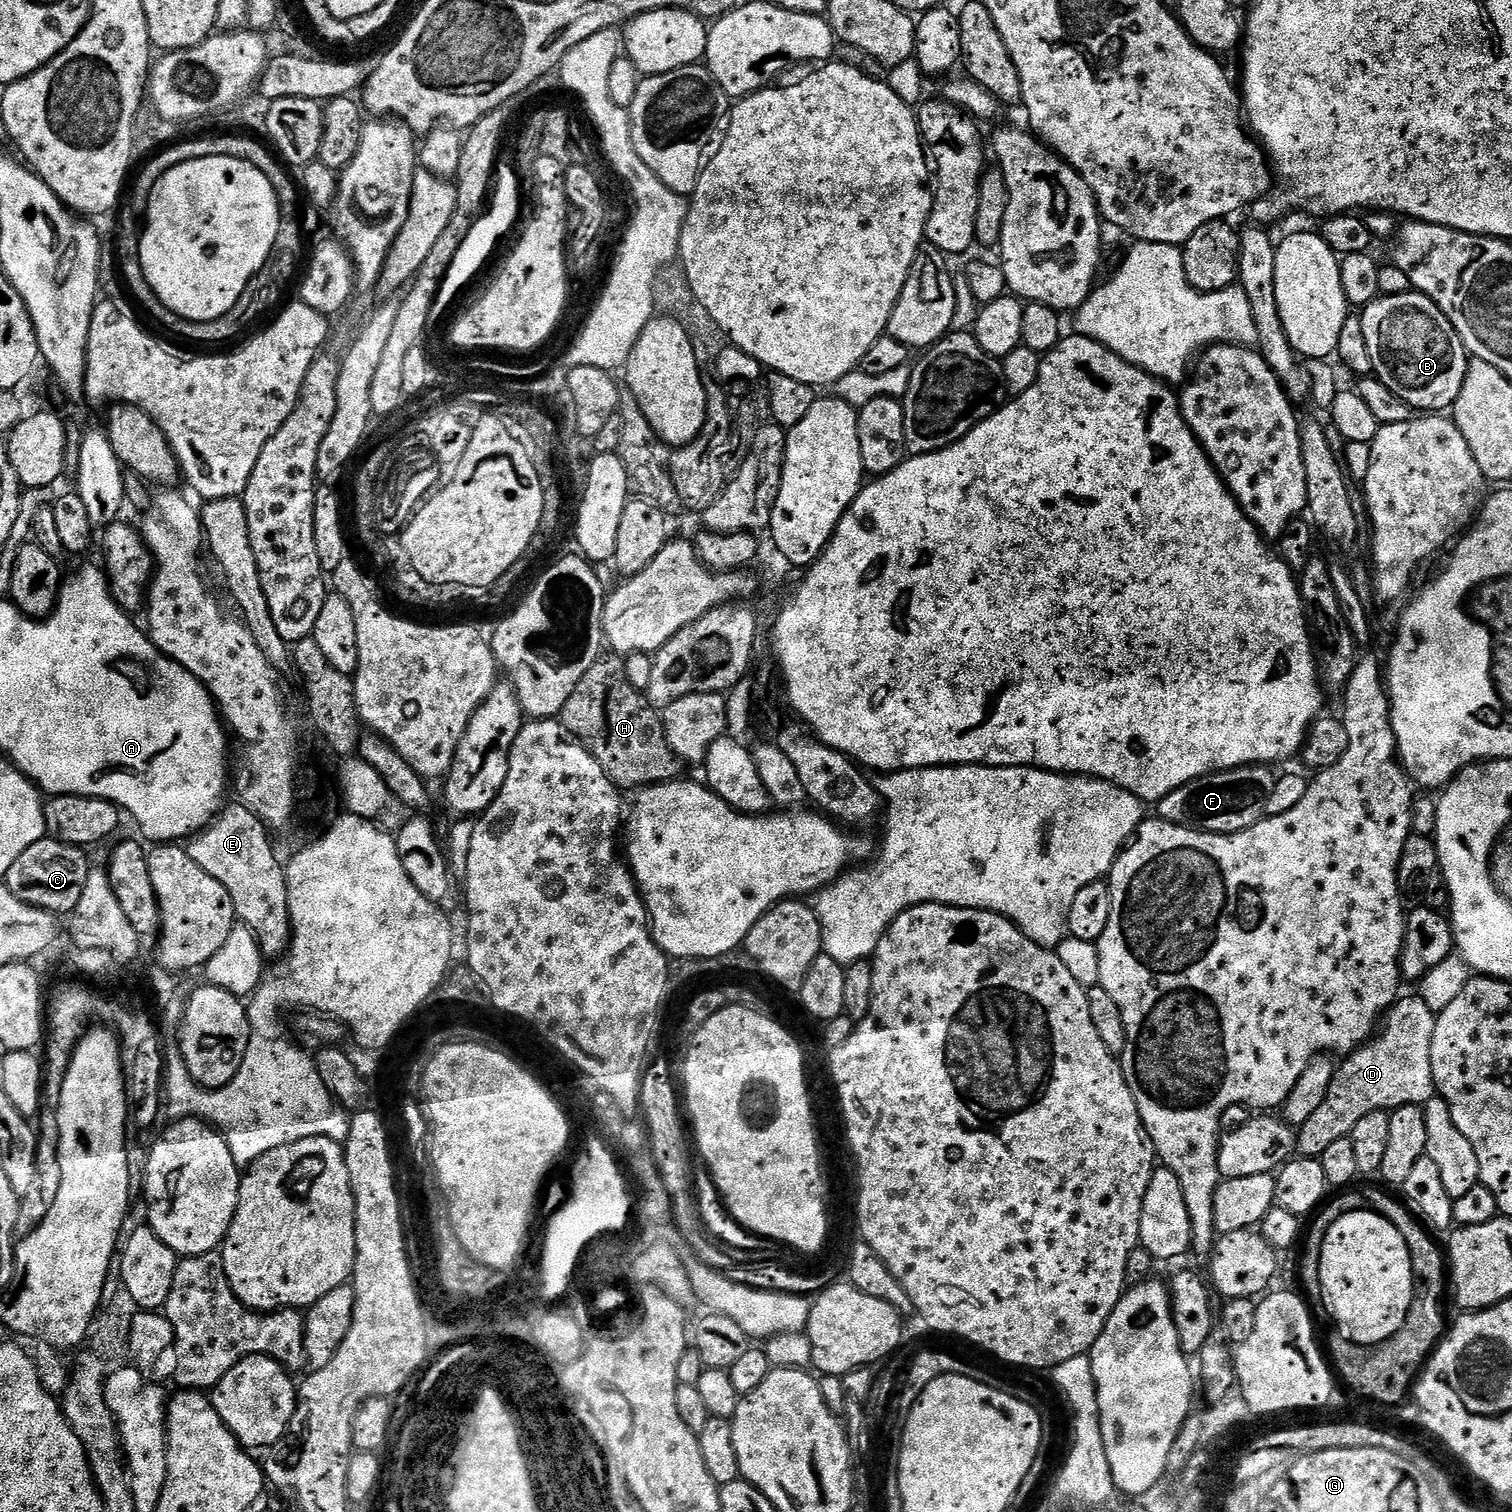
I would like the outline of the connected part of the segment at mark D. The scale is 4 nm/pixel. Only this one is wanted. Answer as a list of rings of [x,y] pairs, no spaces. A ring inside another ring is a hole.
[[[1404,994],[1397,999],[1396,1003],[1385,1012],[1383,1021],[1372,1039],[1339,1061],[1336,1076],[1330,1082],[1330,1090],[1326,1090],[1322,1106],[1318,1106],[1317,1112],[1296,1132],[1296,1150],[1301,1157],[1319,1158],[1322,1154],[1326,1154],[1327,1148],[1333,1142],[1338,1142],[1338,1138],[1351,1137],[1354,1126],[1358,1126],[1358,1121],[1366,1118],[1366,1114],[1391,1113],[1394,1108],[1411,1104],[1423,1106],[1433,1100],[1437,1090],[1434,1070],[1430,1066],[1430,1042],[1434,1042],[1436,1017],[1437,1013],[1432,1012],[1430,1006],[1426,1006],[1426,1002],[1422,1002],[1418,994],[1412,996]]]

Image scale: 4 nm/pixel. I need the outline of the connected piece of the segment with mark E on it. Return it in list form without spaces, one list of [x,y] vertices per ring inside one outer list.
[[[229,803],[221,808],[219,816],[207,828],[203,828],[187,841],[186,850],[190,858],[194,858],[194,862],[198,862],[202,870],[206,870],[206,874],[210,874],[210,878],[215,878],[217,882],[222,882],[222,886],[226,886],[226,894],[230,894],[230,902],[234,902],[237,921],[252,931],[265,961],[276,962],[287,957],[292,946],[288,874],[282,860],[280,864],[275,850],[272,849],[272,840],[268,837],[270,835],[268,825],[263,824],[244,803],[235,803]]]

